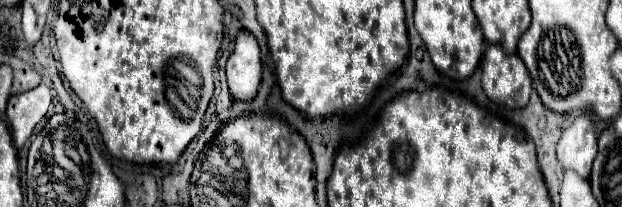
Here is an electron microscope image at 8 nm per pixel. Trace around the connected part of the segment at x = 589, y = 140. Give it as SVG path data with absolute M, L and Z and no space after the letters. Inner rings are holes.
M578 116L572 126L568 126L558 144L556 144L556 156L562 170L574 170L584 180L590 178L592 162L598 152L596 148L596 132L592 126L590 116Z

